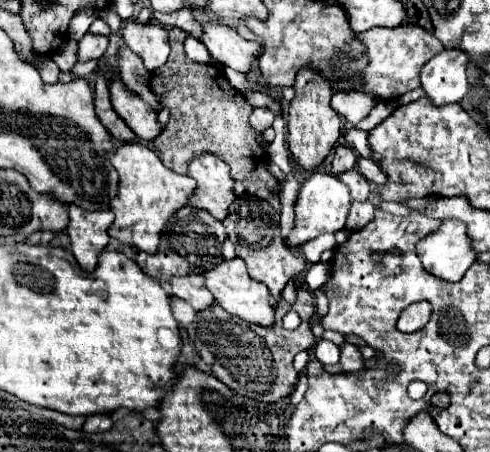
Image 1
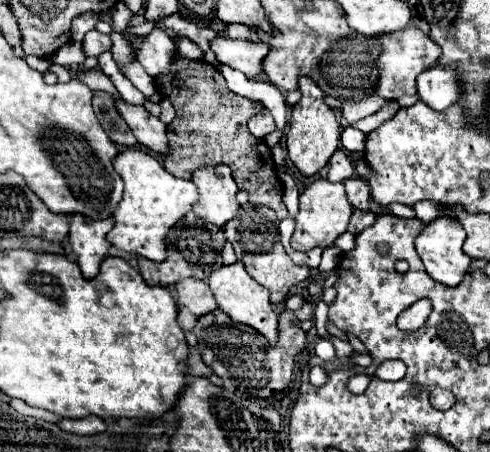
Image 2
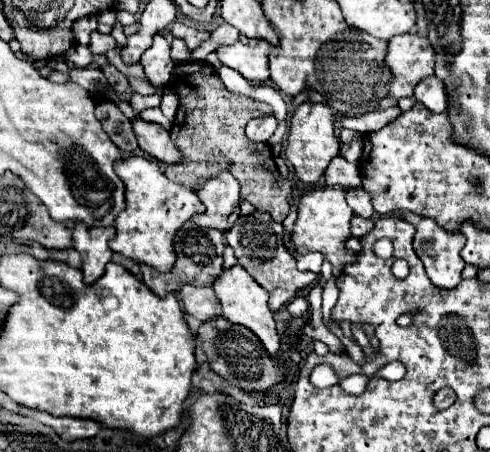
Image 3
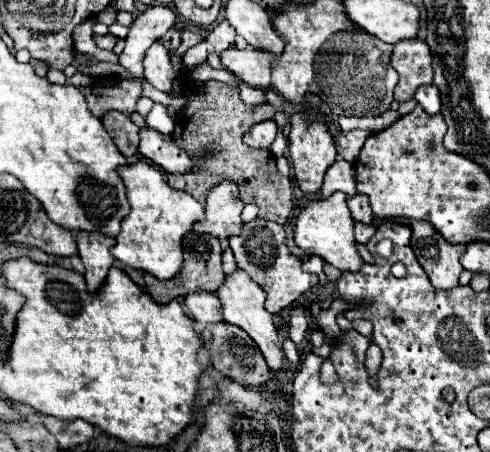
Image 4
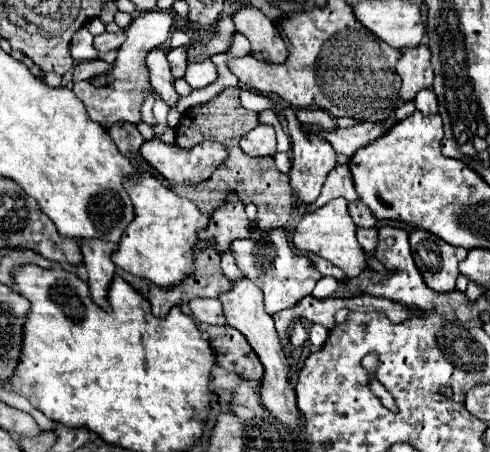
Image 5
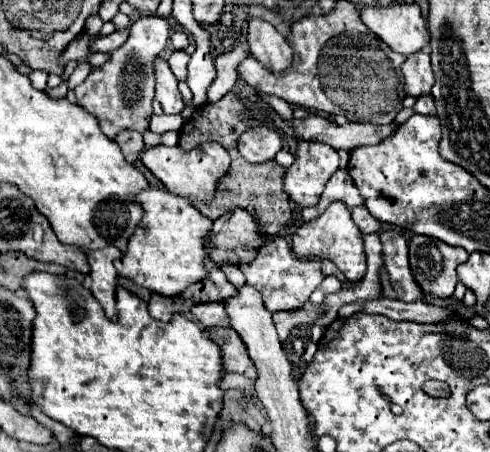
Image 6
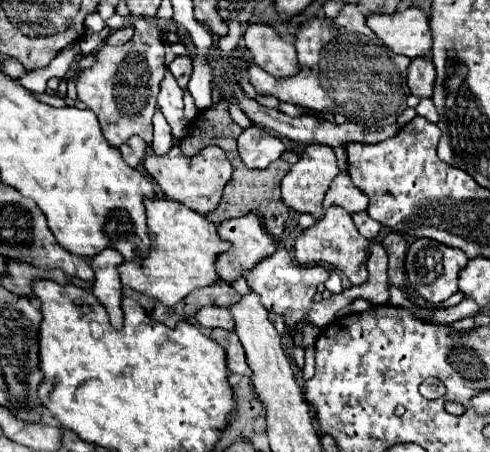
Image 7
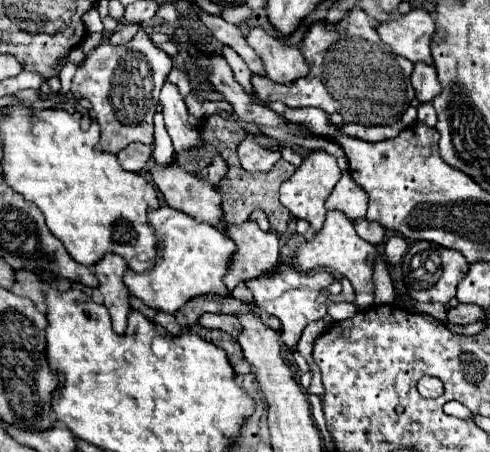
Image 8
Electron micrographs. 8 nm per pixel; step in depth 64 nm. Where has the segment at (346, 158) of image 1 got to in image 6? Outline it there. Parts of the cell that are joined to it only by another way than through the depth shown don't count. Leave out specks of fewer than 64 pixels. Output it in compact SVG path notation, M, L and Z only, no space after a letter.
M344 168L336 170L332 174L332 178L328 180L326 190L324 190L324 194L320 198L320 204L316 208L304 208L302 210L302 222L314 220L316 216L320 216L320 212L324 212L336 200L344 202L346 208L356 208L356 206L364 204L364 198L360 196L358 188L352 184L352 178L348 176L348 172Z

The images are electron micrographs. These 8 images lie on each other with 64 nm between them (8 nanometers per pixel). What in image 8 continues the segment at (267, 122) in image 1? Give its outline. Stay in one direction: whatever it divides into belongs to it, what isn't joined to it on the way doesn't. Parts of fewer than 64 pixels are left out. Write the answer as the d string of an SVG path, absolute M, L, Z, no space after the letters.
M246 134L246 140L238 148L238 156L246 172L270 172L280 160L280 152L260 148L252 134Z

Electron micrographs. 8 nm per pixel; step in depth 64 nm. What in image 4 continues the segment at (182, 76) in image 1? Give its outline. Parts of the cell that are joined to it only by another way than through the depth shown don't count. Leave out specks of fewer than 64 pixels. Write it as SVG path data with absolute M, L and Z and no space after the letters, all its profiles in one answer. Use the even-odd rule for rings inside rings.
M206 82L202 86L186 88L184 92L190 100L188 106L182 108L174 118L174 132L172 140L184 148L186 152L200 152L200 148L212 144L220 146L222 150L212 156L212 160L200 160L200 168L196 172L190 172L188 176L168 176L168 184L176 190L182 190L196 198L200 204L206 204L206 194L214 186L220 184L220 180L232 180L240 188L240 198L244 202L254 202L260 212L258 216L264 220L272 220L278 224L286 224L292 216L292 180L282 176L276 168L276 160L270 158L270 152L248 148L242 142L242 136L252 128L252 124L258 124L262 120L268 120L274 116L274 106L246 106L240 100L240 92L236 86L228 86L222 82ZM196 90L204 90L204 94L196 94Z

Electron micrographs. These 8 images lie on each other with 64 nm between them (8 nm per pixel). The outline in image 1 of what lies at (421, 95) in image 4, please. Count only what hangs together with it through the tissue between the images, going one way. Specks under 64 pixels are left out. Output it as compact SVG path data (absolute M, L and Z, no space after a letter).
M442 50L420 72L420 88L436 106L458 102L468 92L468 60L464 52Z

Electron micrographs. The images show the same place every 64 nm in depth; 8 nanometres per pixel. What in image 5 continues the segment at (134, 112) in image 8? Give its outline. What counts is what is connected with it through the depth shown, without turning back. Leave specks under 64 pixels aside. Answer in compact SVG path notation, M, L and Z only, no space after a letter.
M152 10L152 12L140 14L128 26L128 38L120 46L112 68L106 74L100 74L90 80L74 84L74 88L72 88L74 94L82 100L82 104L86 106L86 110L94 122L104 126L106 130L118 122L128 122L134 126L142 122L140 106L152 94L146 56L150 50L160 48L166 42L166 38L170 36L170 26L172 26L172 16L168 12Z

